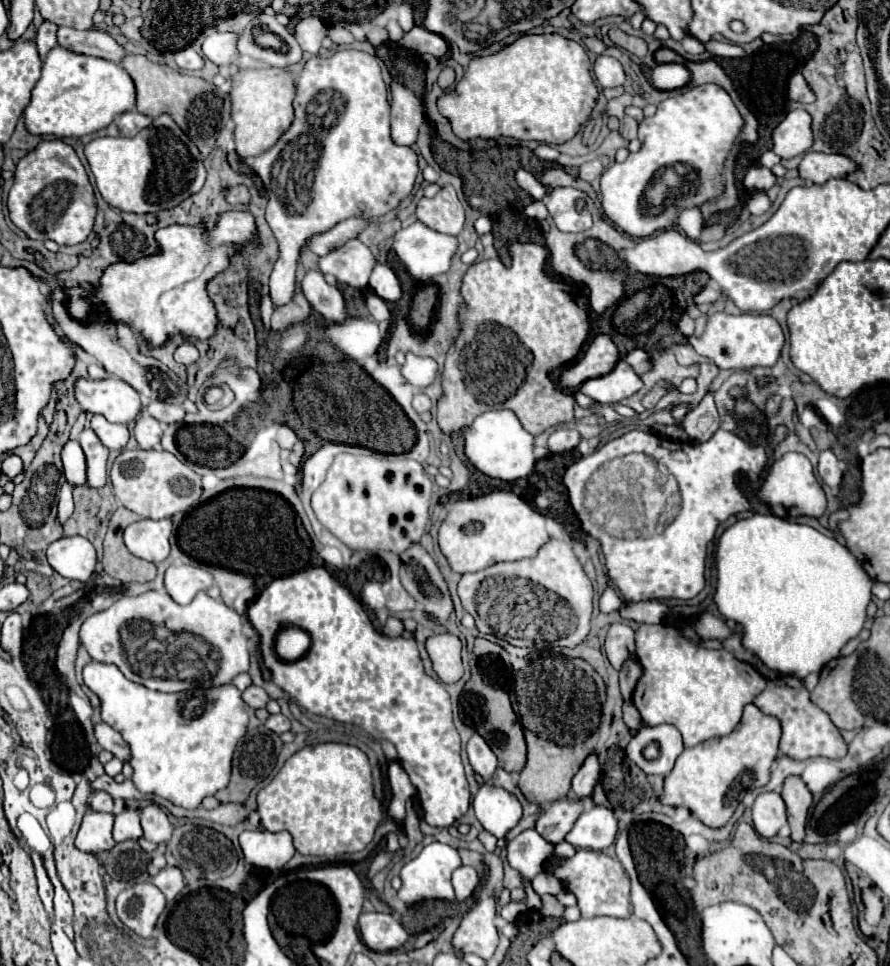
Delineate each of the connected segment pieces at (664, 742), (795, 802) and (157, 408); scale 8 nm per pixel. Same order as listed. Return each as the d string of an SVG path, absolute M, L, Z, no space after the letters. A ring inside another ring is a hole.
M661 724L661 726L643 726L637 730L637 734L631 738L631 742L625 748L625 756L635 762L645 774L669 774L677 756L683 752L681 734L675 726ZM649 744L659 744L659 758L657 760L645 760L641 750Z
M789 776L785 780L781 796L787 804L787 820L791 826L791 838L795 842L803 842L807 814L809 814L809 808L813 804L813 796L811 796L807 784L799 776Z
M149 402L147 404L147 412L157 418L163 424L173 424L173 422L181 422L185 412L181 406L175 404L165 404L165 402Z

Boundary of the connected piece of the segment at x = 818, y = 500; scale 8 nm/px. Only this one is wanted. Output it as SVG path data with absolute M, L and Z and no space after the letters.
M785 454L781 460L775 460L759 488L759 496L771 506L775 516L797 518L797 516L815 516L819 518L827 508L827 498L817 482L811 462L803 454Z

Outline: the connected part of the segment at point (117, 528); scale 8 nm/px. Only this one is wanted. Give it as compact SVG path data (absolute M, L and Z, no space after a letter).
M117 508L117 512L111 516L109 530L103 542L103 570L111 576L117 578L125 584L129 582L149 582L157 574L157 566L153 562L145 562L133 554L129 554L125 542L123 542L123 532L129 524L141 520L139 514L133 514L127 508Z

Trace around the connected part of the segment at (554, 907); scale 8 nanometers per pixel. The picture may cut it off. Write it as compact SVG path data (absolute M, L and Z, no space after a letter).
M545 894L543 898L543 906L541 906L541 912L545 914L545 916L563 916L563 912L565 912L565 906L555 898L555 896L551 896L551 894Z

